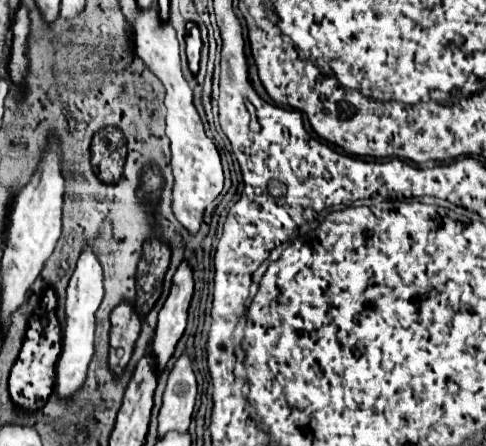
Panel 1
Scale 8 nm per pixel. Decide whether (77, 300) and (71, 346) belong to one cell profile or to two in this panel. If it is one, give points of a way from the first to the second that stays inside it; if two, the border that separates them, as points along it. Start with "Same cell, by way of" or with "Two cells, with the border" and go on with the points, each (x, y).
Same cell, by way of (79, 322)

